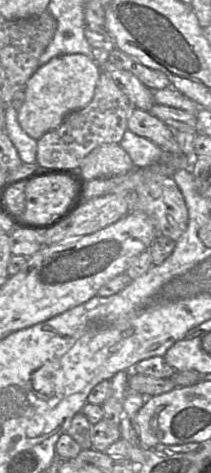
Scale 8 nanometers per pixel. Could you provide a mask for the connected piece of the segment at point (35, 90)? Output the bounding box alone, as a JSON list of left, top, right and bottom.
[17,54,100,140]

